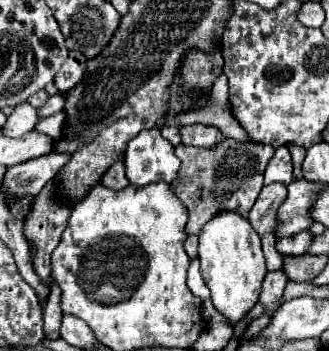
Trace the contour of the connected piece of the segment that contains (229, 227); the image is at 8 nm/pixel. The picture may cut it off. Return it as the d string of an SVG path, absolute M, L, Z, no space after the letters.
M217 214L199 234L199 262L203 280L211 290L213 306L235 326L257 304L267 274L259 234L239 214Z

